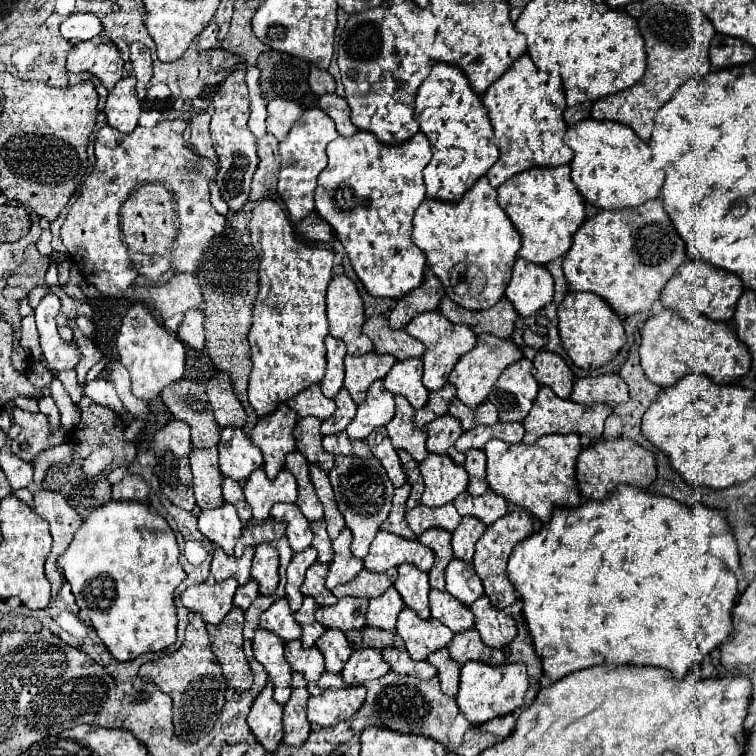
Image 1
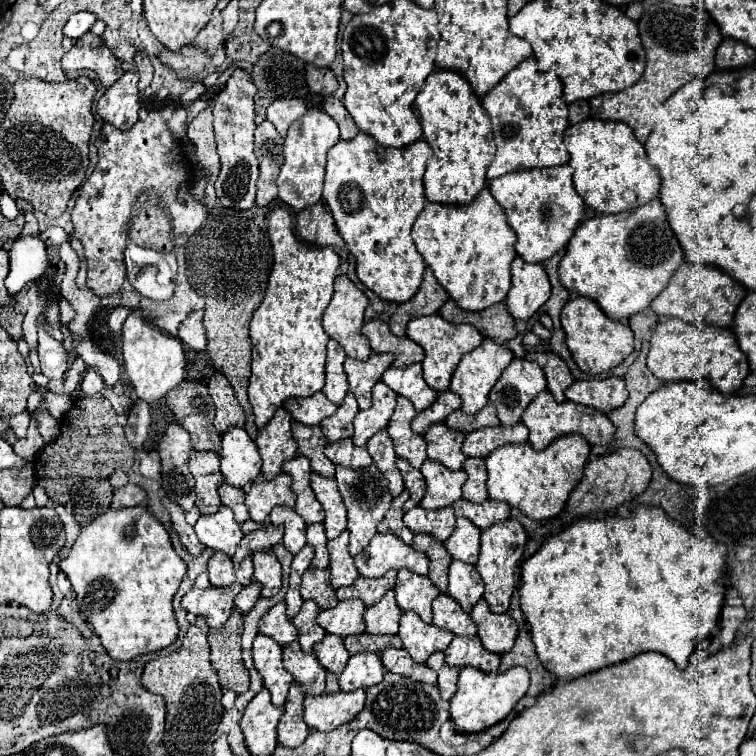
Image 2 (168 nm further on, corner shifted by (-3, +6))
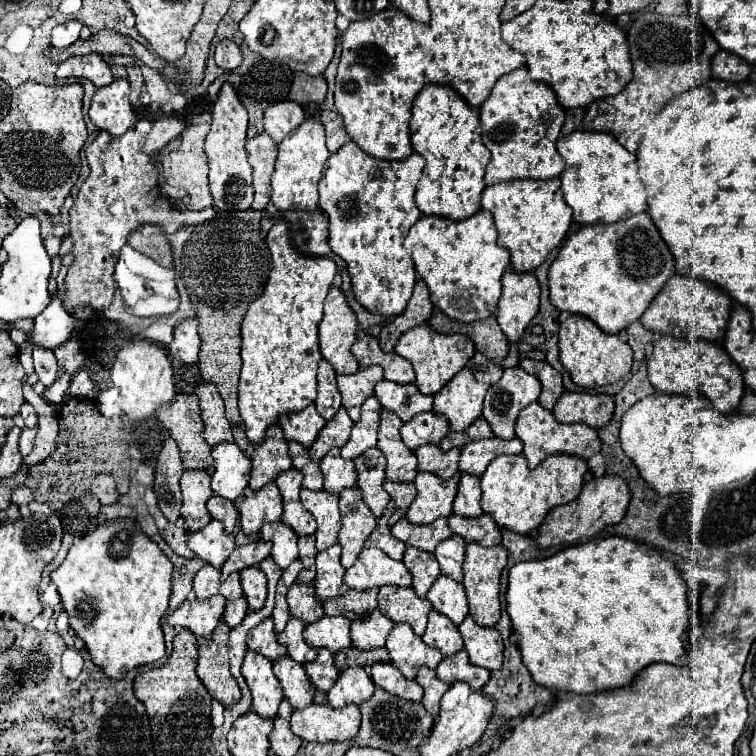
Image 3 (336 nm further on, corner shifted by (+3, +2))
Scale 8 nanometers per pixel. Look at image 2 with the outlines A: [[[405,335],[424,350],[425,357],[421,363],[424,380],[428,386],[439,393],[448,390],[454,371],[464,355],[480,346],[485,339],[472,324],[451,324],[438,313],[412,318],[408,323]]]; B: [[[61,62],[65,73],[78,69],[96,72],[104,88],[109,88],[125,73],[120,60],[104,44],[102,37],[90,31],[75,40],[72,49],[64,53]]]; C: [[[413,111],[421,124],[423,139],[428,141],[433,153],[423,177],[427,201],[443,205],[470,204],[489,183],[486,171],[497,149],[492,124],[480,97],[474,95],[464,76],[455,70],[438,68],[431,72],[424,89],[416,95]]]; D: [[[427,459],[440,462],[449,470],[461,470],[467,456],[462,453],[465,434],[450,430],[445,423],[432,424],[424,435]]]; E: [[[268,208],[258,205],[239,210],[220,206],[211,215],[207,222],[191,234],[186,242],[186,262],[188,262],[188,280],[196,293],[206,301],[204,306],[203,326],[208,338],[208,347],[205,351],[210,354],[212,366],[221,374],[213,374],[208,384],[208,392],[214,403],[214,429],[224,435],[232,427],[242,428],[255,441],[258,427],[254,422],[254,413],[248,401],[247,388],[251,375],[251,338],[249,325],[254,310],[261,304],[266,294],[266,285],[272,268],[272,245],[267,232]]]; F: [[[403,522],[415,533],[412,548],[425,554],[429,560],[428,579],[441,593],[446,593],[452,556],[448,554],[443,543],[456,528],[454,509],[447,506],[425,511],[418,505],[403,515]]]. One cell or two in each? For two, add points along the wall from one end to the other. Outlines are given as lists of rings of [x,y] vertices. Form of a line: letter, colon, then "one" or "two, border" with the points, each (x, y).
A: one
B: one
C: one
D: one
E: two, border (221, 374), (231, 385), (235, 398), (243, 411), (243, 426)
F: two, border (415, 534), (419, 532), (427, 533), (433, 535), (442, 543)

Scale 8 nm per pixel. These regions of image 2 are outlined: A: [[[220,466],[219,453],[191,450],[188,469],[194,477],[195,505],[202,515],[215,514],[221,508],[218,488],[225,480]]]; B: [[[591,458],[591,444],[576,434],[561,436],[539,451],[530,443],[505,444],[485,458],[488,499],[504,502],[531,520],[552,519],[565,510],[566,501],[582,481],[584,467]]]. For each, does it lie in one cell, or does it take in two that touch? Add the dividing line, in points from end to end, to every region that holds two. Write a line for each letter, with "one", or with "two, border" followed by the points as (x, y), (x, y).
A: one
B: one

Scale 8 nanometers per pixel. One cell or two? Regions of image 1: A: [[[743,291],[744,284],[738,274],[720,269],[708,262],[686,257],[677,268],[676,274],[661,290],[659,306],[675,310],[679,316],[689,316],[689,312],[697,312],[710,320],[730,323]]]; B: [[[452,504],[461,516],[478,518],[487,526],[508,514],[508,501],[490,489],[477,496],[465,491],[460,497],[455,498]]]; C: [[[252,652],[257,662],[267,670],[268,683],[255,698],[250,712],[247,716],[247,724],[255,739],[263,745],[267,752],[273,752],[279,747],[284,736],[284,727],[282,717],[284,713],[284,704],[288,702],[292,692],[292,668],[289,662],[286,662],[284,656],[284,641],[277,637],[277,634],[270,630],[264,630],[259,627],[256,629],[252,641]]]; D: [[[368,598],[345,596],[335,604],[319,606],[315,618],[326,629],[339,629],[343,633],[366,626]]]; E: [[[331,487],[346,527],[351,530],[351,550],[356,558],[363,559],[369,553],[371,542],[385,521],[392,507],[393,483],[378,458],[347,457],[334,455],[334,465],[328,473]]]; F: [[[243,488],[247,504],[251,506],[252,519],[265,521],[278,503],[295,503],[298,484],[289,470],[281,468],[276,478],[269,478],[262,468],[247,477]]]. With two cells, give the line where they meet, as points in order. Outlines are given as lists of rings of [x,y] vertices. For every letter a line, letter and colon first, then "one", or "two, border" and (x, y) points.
A: one
B: one
C: two, border (269, 680), (273, 689), (272, 696), (283, 705)
D: one
E: one
F: one

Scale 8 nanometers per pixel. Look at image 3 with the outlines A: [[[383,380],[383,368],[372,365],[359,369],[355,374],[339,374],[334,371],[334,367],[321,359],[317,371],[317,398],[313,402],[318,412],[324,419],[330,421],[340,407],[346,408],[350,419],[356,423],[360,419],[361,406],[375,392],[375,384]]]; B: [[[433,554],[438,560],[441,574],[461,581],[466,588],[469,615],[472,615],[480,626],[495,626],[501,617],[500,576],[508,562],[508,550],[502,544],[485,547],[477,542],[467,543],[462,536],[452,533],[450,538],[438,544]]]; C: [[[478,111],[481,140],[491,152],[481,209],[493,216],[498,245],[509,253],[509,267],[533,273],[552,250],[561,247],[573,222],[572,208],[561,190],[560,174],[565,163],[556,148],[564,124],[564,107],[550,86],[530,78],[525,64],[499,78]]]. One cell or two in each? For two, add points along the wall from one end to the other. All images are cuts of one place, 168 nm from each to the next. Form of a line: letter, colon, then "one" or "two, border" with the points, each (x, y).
A: two, border (337, 375), (335, 379), (337, 390), (340, 394), (341, 406)
B: two, border (468, 543), (464, 553), (462, 564), (463, 576), (461, 580)
C: two, border (559, 177), (556, 176), (548, 179), (532, 177), (514, 178), (487, 186)

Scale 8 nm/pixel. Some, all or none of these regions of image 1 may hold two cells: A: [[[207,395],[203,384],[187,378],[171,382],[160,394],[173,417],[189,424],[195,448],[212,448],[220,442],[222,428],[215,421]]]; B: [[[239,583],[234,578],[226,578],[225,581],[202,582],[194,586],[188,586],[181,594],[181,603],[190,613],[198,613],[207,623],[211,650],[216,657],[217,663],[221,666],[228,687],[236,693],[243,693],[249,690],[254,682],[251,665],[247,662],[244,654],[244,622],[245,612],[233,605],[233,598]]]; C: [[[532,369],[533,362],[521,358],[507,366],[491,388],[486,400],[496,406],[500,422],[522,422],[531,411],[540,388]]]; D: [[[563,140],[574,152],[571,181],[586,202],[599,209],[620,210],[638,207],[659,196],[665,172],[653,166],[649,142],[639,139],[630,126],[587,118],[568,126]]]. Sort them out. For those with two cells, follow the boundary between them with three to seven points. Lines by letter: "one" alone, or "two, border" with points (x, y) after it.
A: one
B: two, border (233, 605), (221, 621), (215, 624), (207, 623)
C: one
D: one

